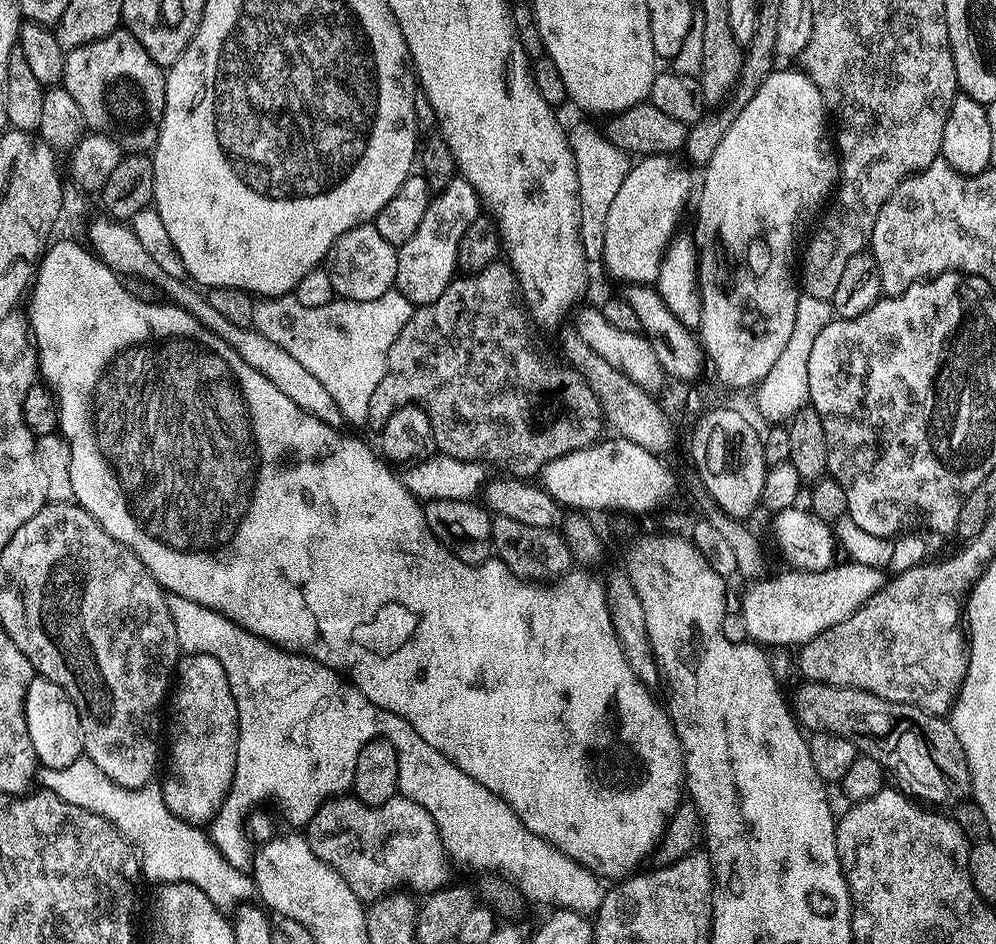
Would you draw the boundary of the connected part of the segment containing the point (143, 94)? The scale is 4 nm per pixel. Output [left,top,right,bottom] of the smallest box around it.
[62,30,166,154]

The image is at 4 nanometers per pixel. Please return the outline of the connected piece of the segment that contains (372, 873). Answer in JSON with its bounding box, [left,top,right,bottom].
[306,794,450,902]

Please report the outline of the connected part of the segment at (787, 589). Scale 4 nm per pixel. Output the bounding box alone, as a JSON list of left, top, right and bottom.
[744,562,886,646]

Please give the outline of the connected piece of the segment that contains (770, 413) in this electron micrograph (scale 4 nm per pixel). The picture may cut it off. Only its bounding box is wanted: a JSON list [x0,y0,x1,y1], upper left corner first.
[756,294,834,426]

